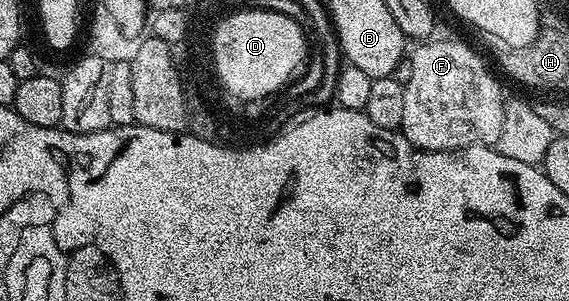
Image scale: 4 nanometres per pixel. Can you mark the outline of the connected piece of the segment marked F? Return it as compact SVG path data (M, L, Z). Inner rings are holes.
M431 38L410 51L409 78L404 81L400 132L414 148L441 152L469 145L495 146L503 128L505 94L482 58L459 40Z

